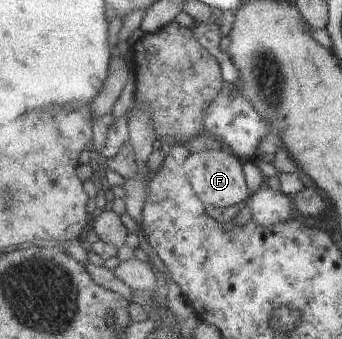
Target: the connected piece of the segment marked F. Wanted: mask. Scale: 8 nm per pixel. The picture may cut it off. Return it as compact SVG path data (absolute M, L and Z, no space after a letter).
M228 148L191 152L186 159L186 170L193 189L207 206L219 209L239 206L251 196L243 165L239 163L238 156Z

